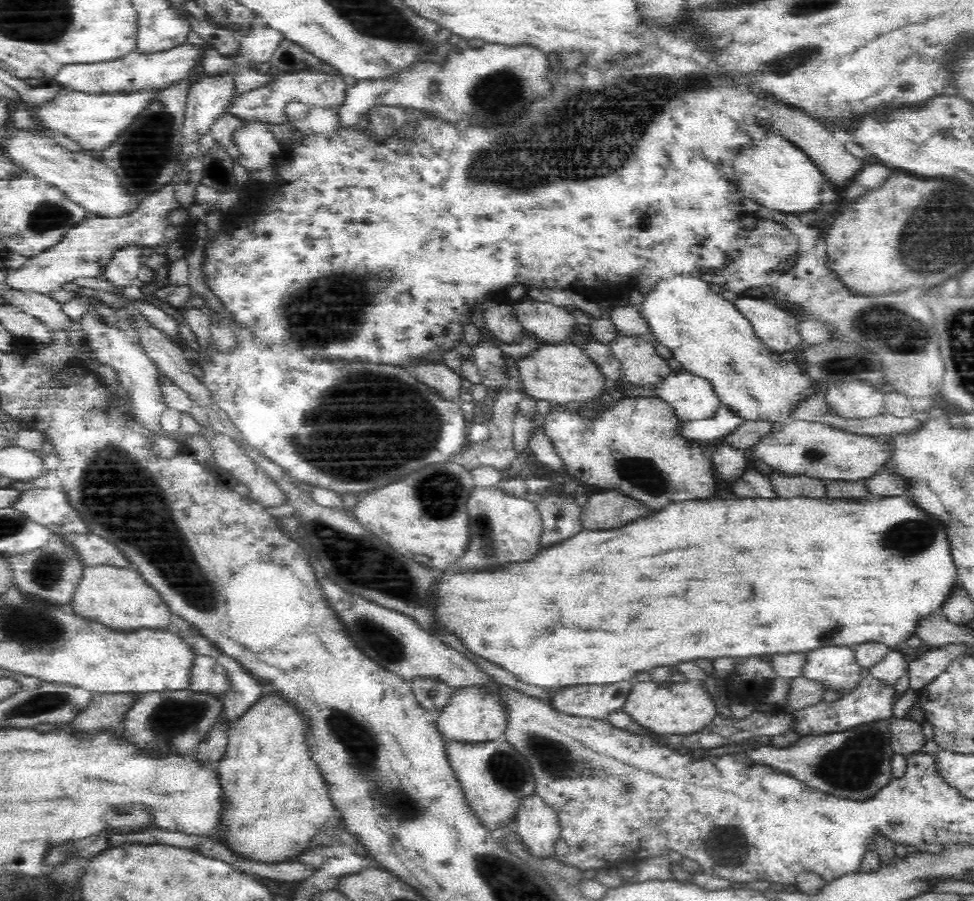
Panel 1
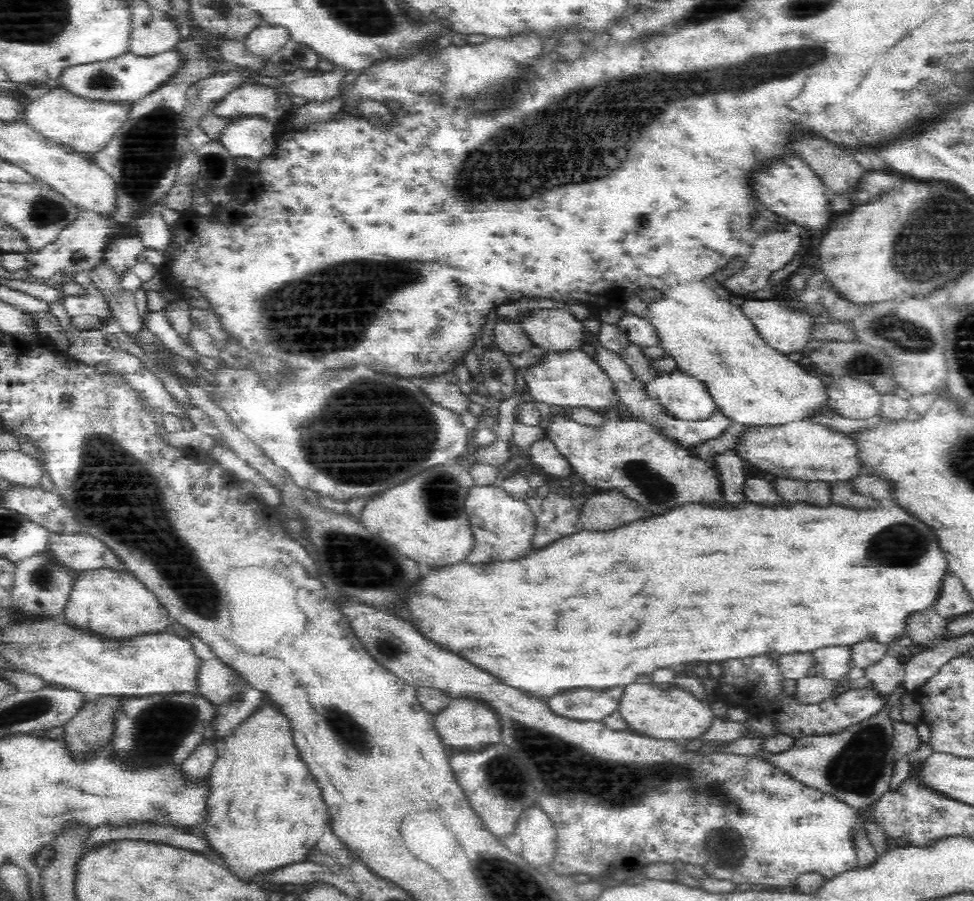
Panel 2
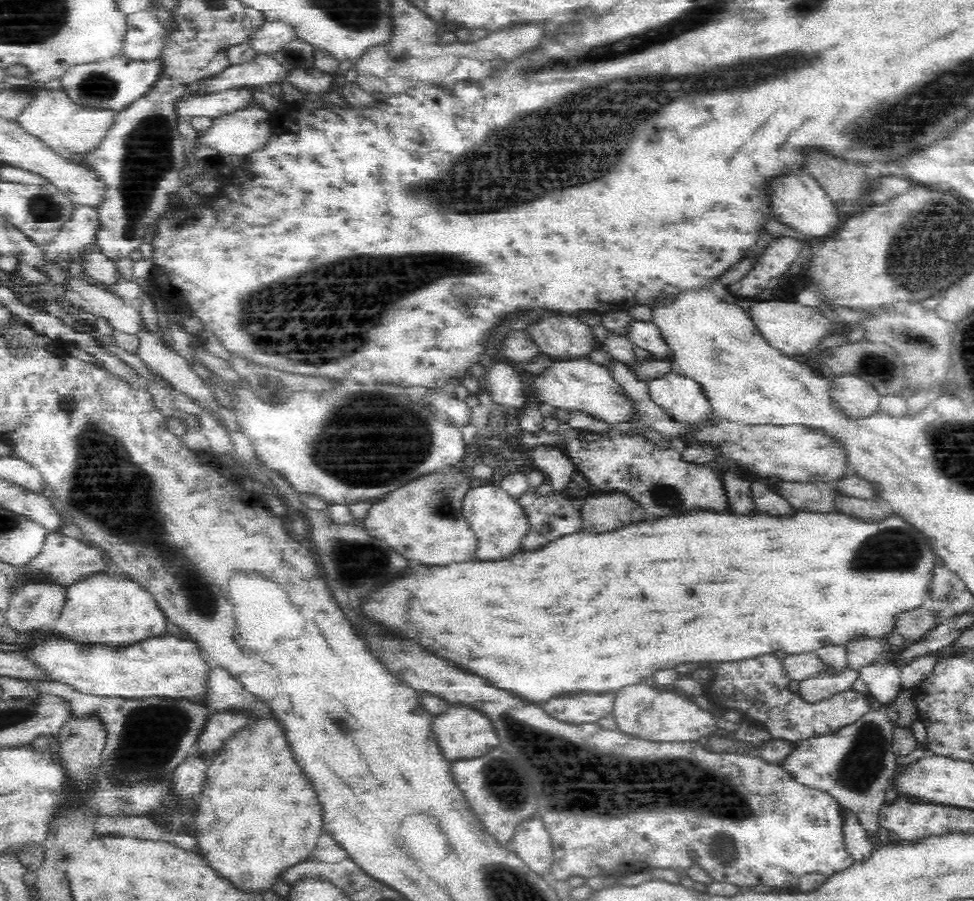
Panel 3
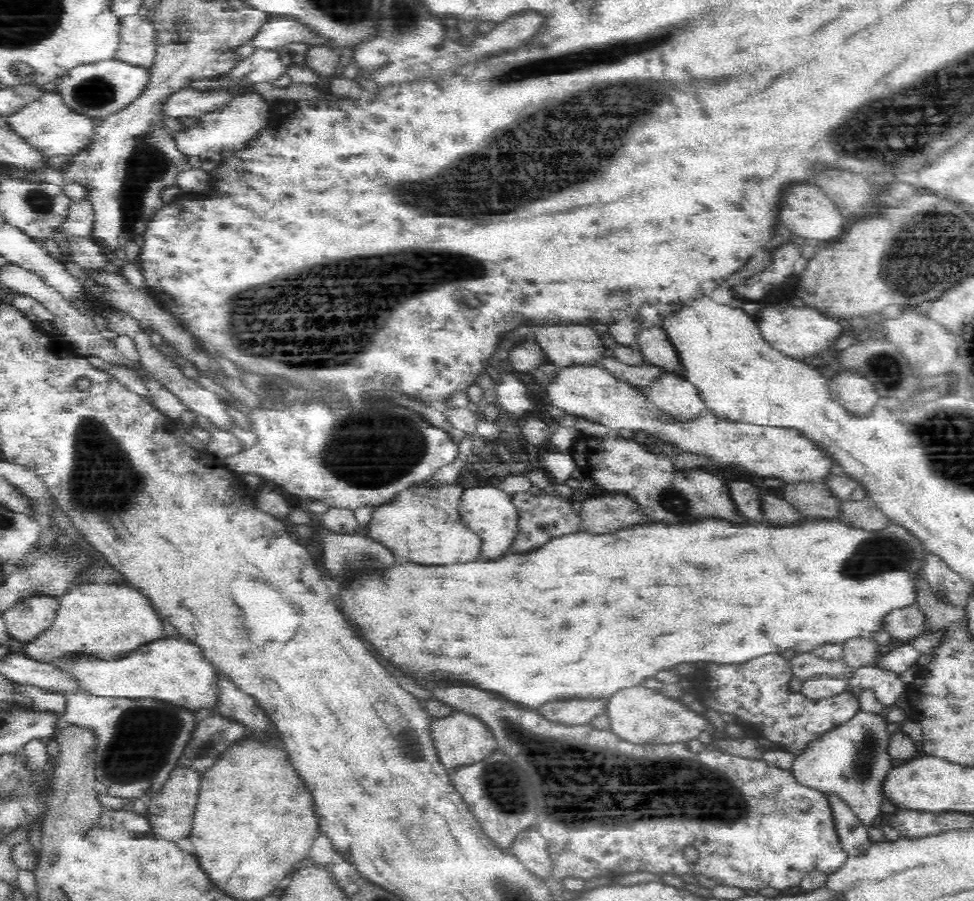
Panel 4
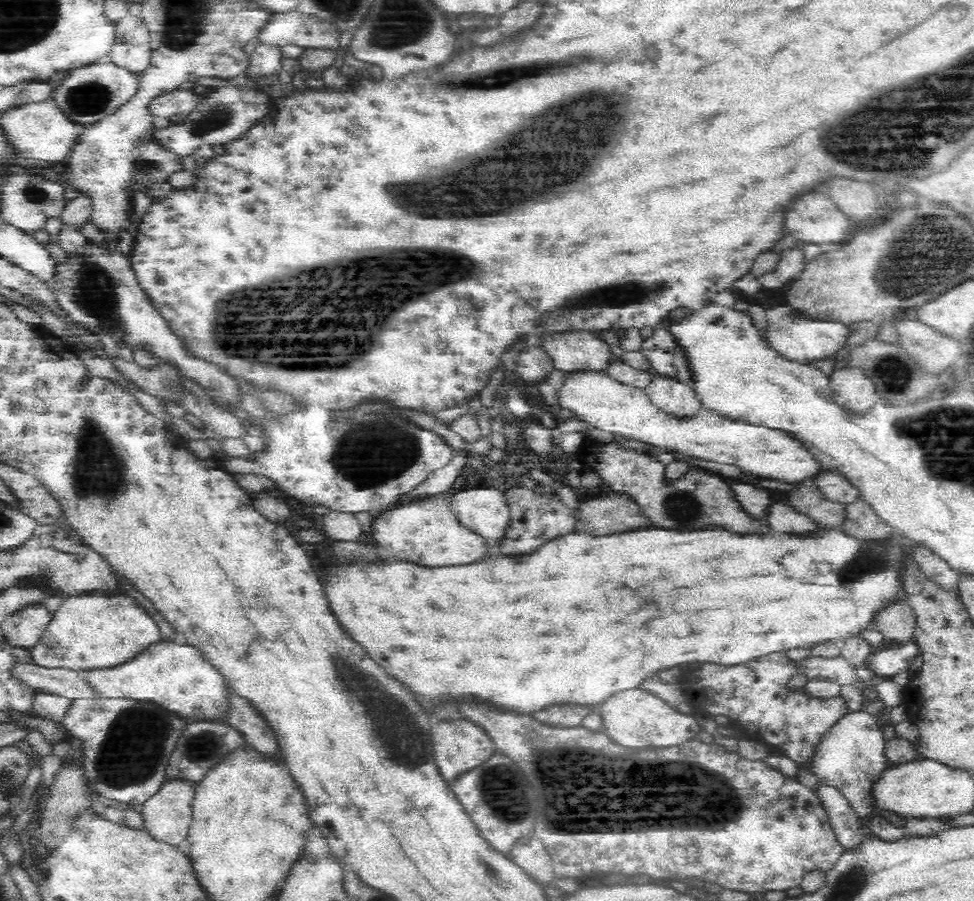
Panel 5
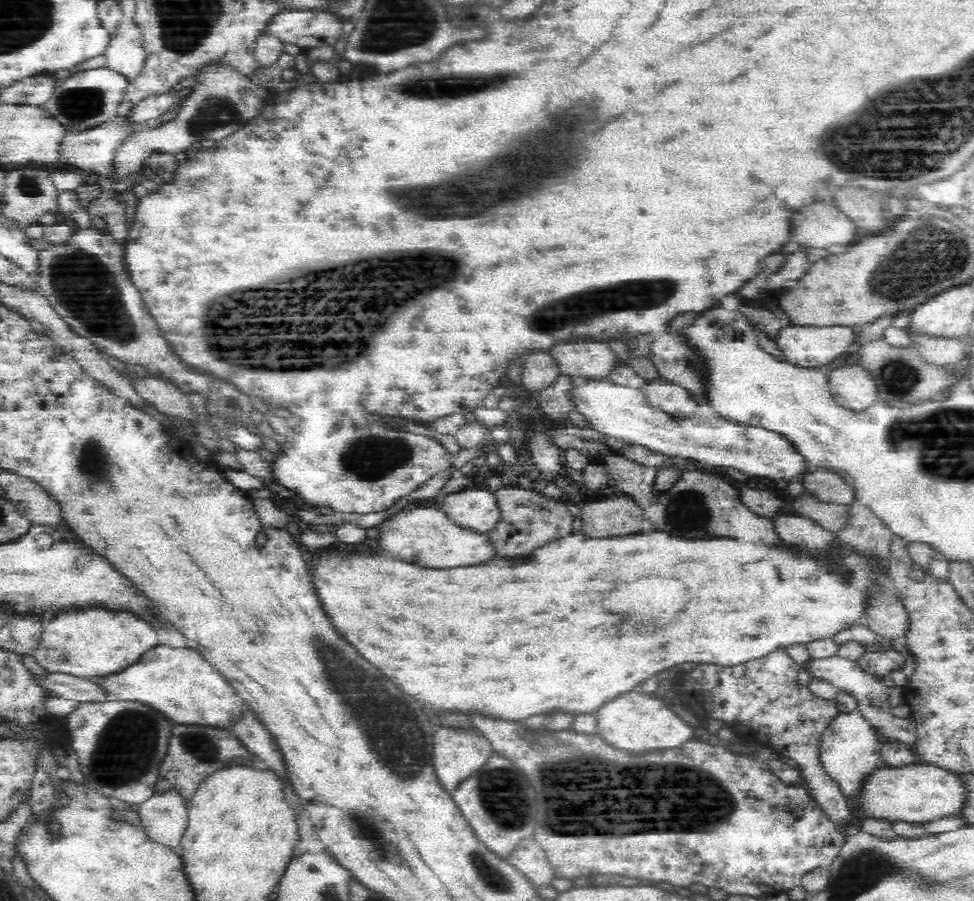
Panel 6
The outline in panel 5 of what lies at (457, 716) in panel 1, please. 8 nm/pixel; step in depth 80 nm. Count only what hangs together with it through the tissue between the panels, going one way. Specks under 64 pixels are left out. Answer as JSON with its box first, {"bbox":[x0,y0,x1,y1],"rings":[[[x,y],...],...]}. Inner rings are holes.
{"bbox":[430,719,498,786],"rings":[[[466,719],[458,722],[442,722],[442,724],[432,726],[432,742],[430,743],[433,745],[434,763],[438,767],[438,773],[448,786],[454,784],[454,781],[466,772],[473,771],[474,768],[484,764],[498,752],[485,732]]]}

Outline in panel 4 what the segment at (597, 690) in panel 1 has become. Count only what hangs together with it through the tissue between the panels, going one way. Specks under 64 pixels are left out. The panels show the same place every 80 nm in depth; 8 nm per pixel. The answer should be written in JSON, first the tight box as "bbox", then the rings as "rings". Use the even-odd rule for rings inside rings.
{"bbox":[535,700,605,726],"rings":[[[571,700],[543,704],[535,711],[543,719],[566,726],[583,725],[603,713],[605,700]]]}

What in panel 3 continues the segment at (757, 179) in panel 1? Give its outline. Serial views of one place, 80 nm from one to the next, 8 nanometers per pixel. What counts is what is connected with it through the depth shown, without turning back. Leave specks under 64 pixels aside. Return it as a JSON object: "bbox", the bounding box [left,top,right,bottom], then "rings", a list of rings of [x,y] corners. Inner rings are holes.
{"bbox":[772,174,842,236],"rings":[[[790,174],[776,180],[772,188],[772,204],[774,204],[774,220],[810,236],[832,236],[840,228],[842,218],[836,210],[836,204],[816,180],[808,174]]]}

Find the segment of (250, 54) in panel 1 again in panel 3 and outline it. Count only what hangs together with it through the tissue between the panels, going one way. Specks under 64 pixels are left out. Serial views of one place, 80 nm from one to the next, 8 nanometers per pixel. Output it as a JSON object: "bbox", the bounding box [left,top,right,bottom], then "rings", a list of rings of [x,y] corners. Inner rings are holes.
{"bbox":[248,20,298,53],"rings":[[[267,20],[248,42],[257,53],[276,52],[298,38],[297,28],[287,20]]]}

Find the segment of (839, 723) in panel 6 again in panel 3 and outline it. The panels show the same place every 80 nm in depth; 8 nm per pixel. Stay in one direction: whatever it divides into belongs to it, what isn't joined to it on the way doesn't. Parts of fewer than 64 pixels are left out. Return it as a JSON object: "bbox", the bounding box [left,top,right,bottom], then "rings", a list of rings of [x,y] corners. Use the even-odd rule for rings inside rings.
{"bbox":[782,704,899,845],"rings":[[[884,704],[877,711],[864,712],[852,724],[798,744],[782,766],[800,784],[827,792],[840,805],[854,812],[860,824],[869,832],[874,845],[878,843],[876,832],[880,828],[879,812],[884,806],[890,780],[899,768],[897,756],[891,749],[894,725],[886,714],[887,707]]]}

